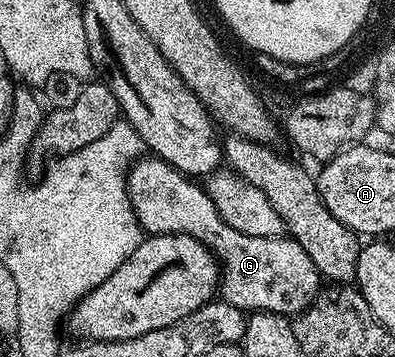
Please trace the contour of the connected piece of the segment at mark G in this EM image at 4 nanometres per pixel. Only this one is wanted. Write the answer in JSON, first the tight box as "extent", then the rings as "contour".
{"extent":[126,157,320,317],"contour":[[[142,157],[130,168],[126,177],[126,194],[130,196],[134,210],[138,212],[138,221],[143,232],[151,235],[195,235],[218,260],[220,278],[218,291],[223,303],[236,305],[243,313],[271,311],[287,317],[297,316],[310,304],[320,290],[320,276],[312,257],[291,237],[273,235],[272,237],[252,237],[228,225],[220,217],[214,202],[197,182],[191,181],[171,163],[165,163],[157,157]]]}

